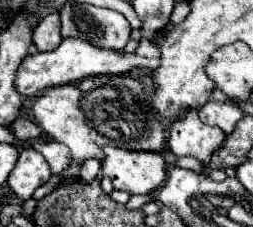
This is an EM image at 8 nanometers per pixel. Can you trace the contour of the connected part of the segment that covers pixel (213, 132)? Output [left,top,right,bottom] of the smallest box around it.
[169,111,225,163]

